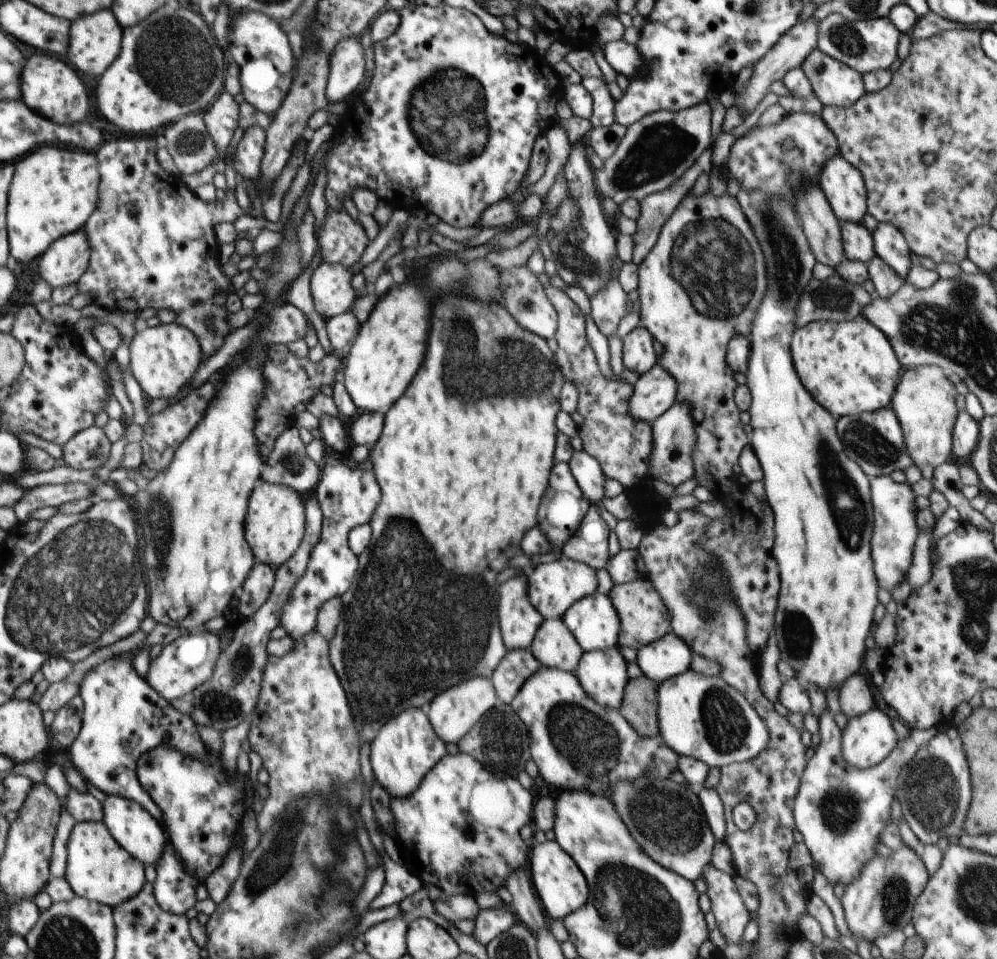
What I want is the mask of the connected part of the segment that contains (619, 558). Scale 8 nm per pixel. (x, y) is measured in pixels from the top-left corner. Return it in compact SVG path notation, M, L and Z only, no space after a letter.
M634 549L622 550L610 557L605 566L615 584L646 577L647 568L641 554Z

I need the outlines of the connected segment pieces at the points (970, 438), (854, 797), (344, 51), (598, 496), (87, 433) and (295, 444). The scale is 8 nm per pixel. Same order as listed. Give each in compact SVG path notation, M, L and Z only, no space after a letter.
M960 408L953 430L953 459L968 458L976 450L980 436L979 422Z
M827 708L826 712L818 719L821 741L803 770L801 783L796 793L793 817L795 828L802 834L803 843L811 852L813 862L818 864L819 872L822 872L833 886L835 884L846 886L860 876L865 863L878 856L876 846L881 842L880 834L892 822L890 806L892 806L897 794L898 777L904 766L916 756L917 750L928 744L928 741L938 734L938 728L911 729L910 736L901 740L898 739L893 751L880 764L869 769L861 769L849 765L845 761L841 753L842 730L836 725L832 712Z
M358 37L341 40L330 58L330 80L326 96L330 102L344 102L350 96L366 74L364 48Z
M574 451L568 464L584 496L592 504L600 504L605 496L606 480L600 463L586 451Z
M91 426L62 445L62 462L79 471L94 470L107 463L111 442L99 427Z
M296 426L289 427L276 439L260 478L273 485L284 485L297 493L316 488L321 470L306 455Z

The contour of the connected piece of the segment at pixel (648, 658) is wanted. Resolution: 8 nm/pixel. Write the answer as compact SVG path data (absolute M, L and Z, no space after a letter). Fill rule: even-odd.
M668 632L637 651L637 664L651 681L664 682L690 670L692 651L687 642Z

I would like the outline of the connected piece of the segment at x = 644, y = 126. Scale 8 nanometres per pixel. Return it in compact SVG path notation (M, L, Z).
M700 103L679 111L657 110L631 124L613 155L603 160L602 168L594 172L595 185L601 198L612 199L620 207L628 198L635 198L640 202L645 196L671 186L696 162L700 154L711 146L710 120L712 120L710 104Z

